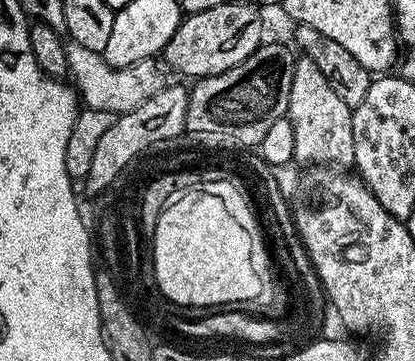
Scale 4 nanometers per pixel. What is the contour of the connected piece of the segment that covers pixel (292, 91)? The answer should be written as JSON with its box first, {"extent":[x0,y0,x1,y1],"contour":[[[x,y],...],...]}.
{"extent":[286,56,355,168],"contour":[[[306,56],[296,57],[295,67],[293,68],[293,88],[289,88],[289,104],[287,105],[286,117],[290,118],[293,124],[293,140],[295,144],[294,161],[305,162],[304,164],[330,164],[335,168],[347,168],[355,161],[355,153],[353,152],[353,120],[351,119],[352,107],[345,104],[345,100],[341,100],[341,96],[337,96],[337,92],[333,92],[333,84],[329,84],[329,80],[325,80],[325,75],[321,72],[321,68],[317,68],[317,64]]]}

